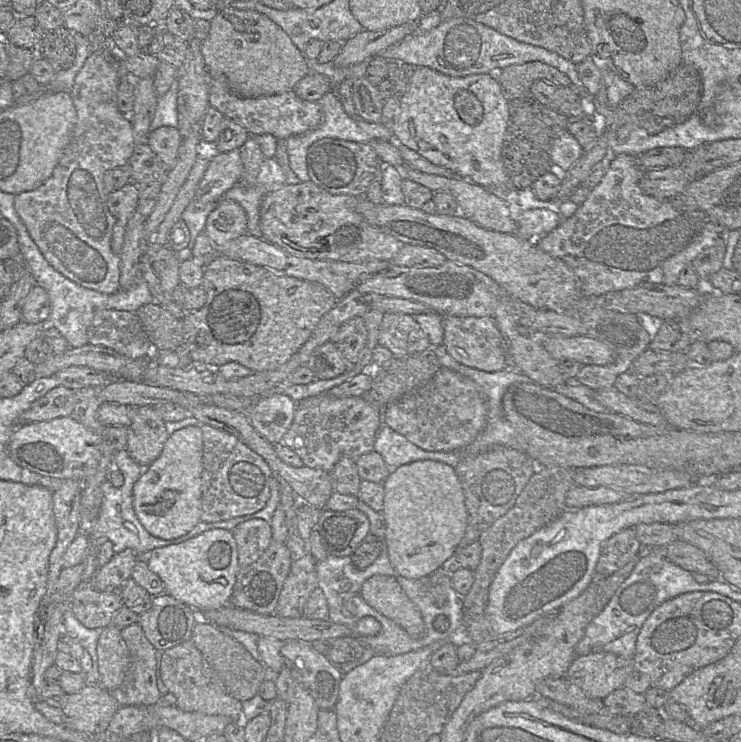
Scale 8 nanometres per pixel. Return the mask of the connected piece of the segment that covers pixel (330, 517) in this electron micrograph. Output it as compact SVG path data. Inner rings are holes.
M358 508L320 512L316 529L328 555L351 556L368 535L369 520Z

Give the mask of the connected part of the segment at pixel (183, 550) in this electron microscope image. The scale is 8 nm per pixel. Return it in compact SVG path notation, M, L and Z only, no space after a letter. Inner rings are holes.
M211 529L179 544L155 548L145 559L149 570L163 582L164 592L198 612L229 604L239 572L238 550L231 531Z

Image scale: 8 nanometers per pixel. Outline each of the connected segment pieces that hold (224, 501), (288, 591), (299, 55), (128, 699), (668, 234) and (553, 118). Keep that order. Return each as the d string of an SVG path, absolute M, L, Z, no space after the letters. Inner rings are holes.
M203 424L203 472L201 477L201 521L214 523L254 514L270 498L273 471L267 462L236 436Z
M308 554L292 562L289 574L284 581L275 614L286 618L298 618L312 591L317 587L317 561Z
M228 6L210 21L208 37L201 42L201 52L210 77L225 80L231 90L244 98L271 96L293 90L310 70L304 54L289 35L268 16L253 10L238 10Z
M138 622L121 628L120 633L129 651L129 665L122 683L109 692L119 706L148 707L160 702L162 695L157 688L155 676L156 648L148 641Z
M627 154L616 156L606 174L577 211L563 219L552 232L534 241L544 252L561 259L573 270L585 296L598 297L643 283L676 285L680 272L700 252L713 246L725 232L703 211L679 209L670 200L659 200L644 194L639 183L646 171L650 170L642 170L637 157Z
M534 98L510 100L508 105L510 116L501 158L507 175L507 190L519 191L531 187L539 177L551 171L551 146L558 136L567 131L570 120Z

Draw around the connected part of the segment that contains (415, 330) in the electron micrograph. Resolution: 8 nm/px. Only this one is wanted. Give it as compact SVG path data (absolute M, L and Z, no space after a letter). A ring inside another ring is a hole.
M383 313L378 345L388 348L394 357L422 352L431 342L413 316L403 313Z

